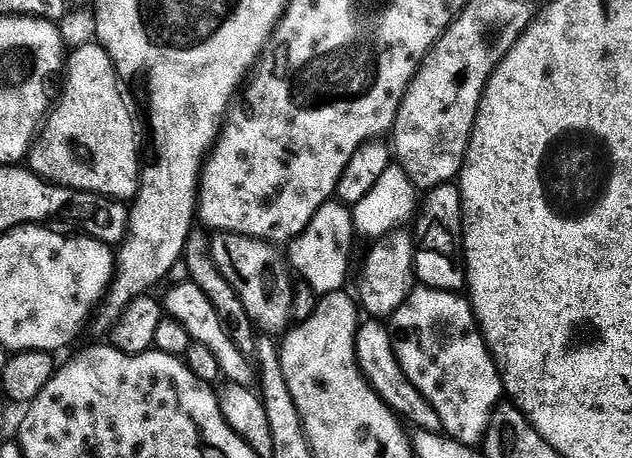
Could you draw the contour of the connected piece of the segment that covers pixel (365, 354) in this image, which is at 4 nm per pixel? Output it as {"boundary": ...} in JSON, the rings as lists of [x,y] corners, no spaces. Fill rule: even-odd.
{"boundary":[[[365,320],[358,328],[357,359],[359,371],[369,381],[370,387],[403,420],[408,419],[417,430],[441,434],[445,427],[430,402],[412,385],[403,373],[395,355],[393,339],[389,328],[381,320]]]}

